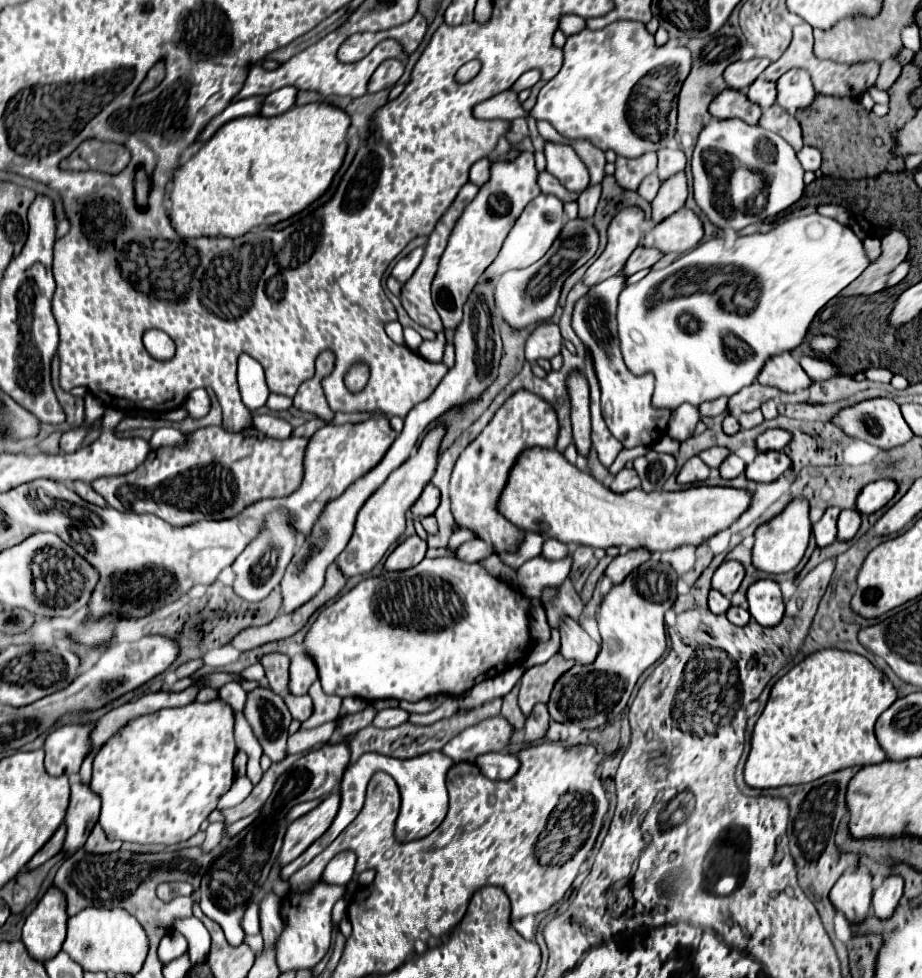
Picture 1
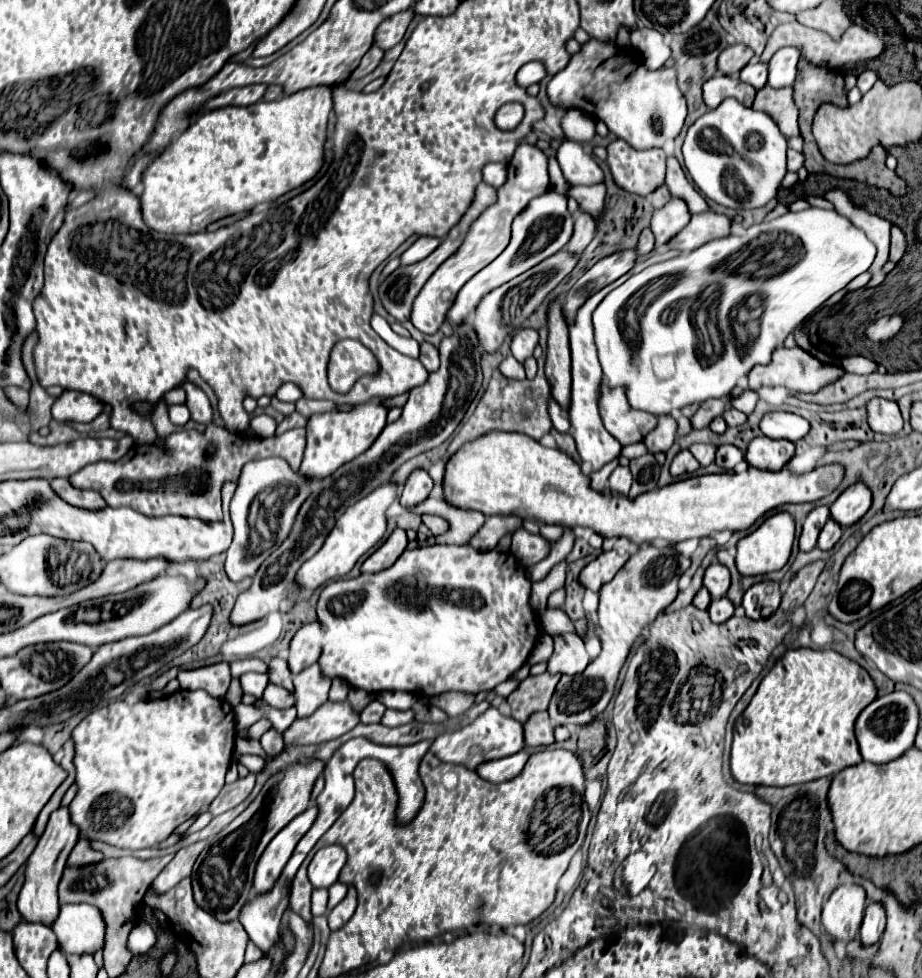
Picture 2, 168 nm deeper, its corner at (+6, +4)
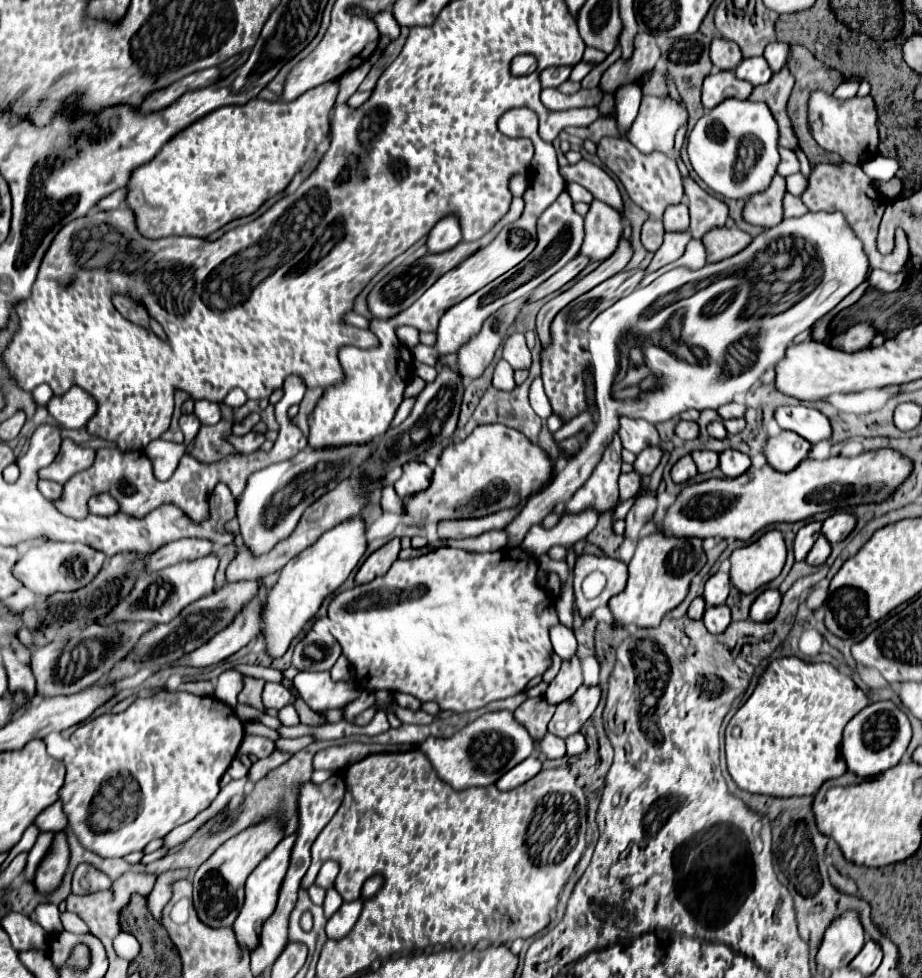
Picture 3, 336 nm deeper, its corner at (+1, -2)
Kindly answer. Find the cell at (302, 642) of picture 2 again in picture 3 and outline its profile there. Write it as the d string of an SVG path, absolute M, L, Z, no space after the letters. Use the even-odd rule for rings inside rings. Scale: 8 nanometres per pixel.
M320 618L296 644L292 666L296 670L330 670L340 656L340 644L330 634L330 620Z

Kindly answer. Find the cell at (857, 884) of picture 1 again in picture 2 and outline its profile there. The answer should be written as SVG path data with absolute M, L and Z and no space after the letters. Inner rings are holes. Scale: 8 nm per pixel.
M857 884L839 886L823 906L821 926L831 940L851 942L865 912L865 890Z

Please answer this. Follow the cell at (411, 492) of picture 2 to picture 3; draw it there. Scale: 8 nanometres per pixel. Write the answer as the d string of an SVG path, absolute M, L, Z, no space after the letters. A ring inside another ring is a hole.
M408 462L408 466L404 466L404 474L394 484L394 488L400 498L410 498L412 494L426 490L430 486L430 480L432 470L424 462Z

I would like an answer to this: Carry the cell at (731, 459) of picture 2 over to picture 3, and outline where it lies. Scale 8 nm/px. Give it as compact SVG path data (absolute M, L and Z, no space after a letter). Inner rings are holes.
M724 450L720 454L720 470L728 476L728 478L736 478L740 474L744 474L750 468L750 458L742 452L736 450Z

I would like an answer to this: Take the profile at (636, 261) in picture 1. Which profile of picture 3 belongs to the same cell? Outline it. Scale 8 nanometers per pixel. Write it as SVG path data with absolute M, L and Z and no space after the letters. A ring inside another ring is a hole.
M648 220L642 226L642 244L648 252L656 252L662 244L662 236L664 236L664 226L660 220Z

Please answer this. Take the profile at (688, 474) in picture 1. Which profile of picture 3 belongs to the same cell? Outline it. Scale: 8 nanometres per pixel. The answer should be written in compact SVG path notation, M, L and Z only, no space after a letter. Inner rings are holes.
M690 456L680 458L680 460L674 464L674 468L672 468L672 480L674 480L676 484L686 482L688 478L694 478L696 474L698 474L698 470L696 470L696 464L694 464L694 460L692 460Z

